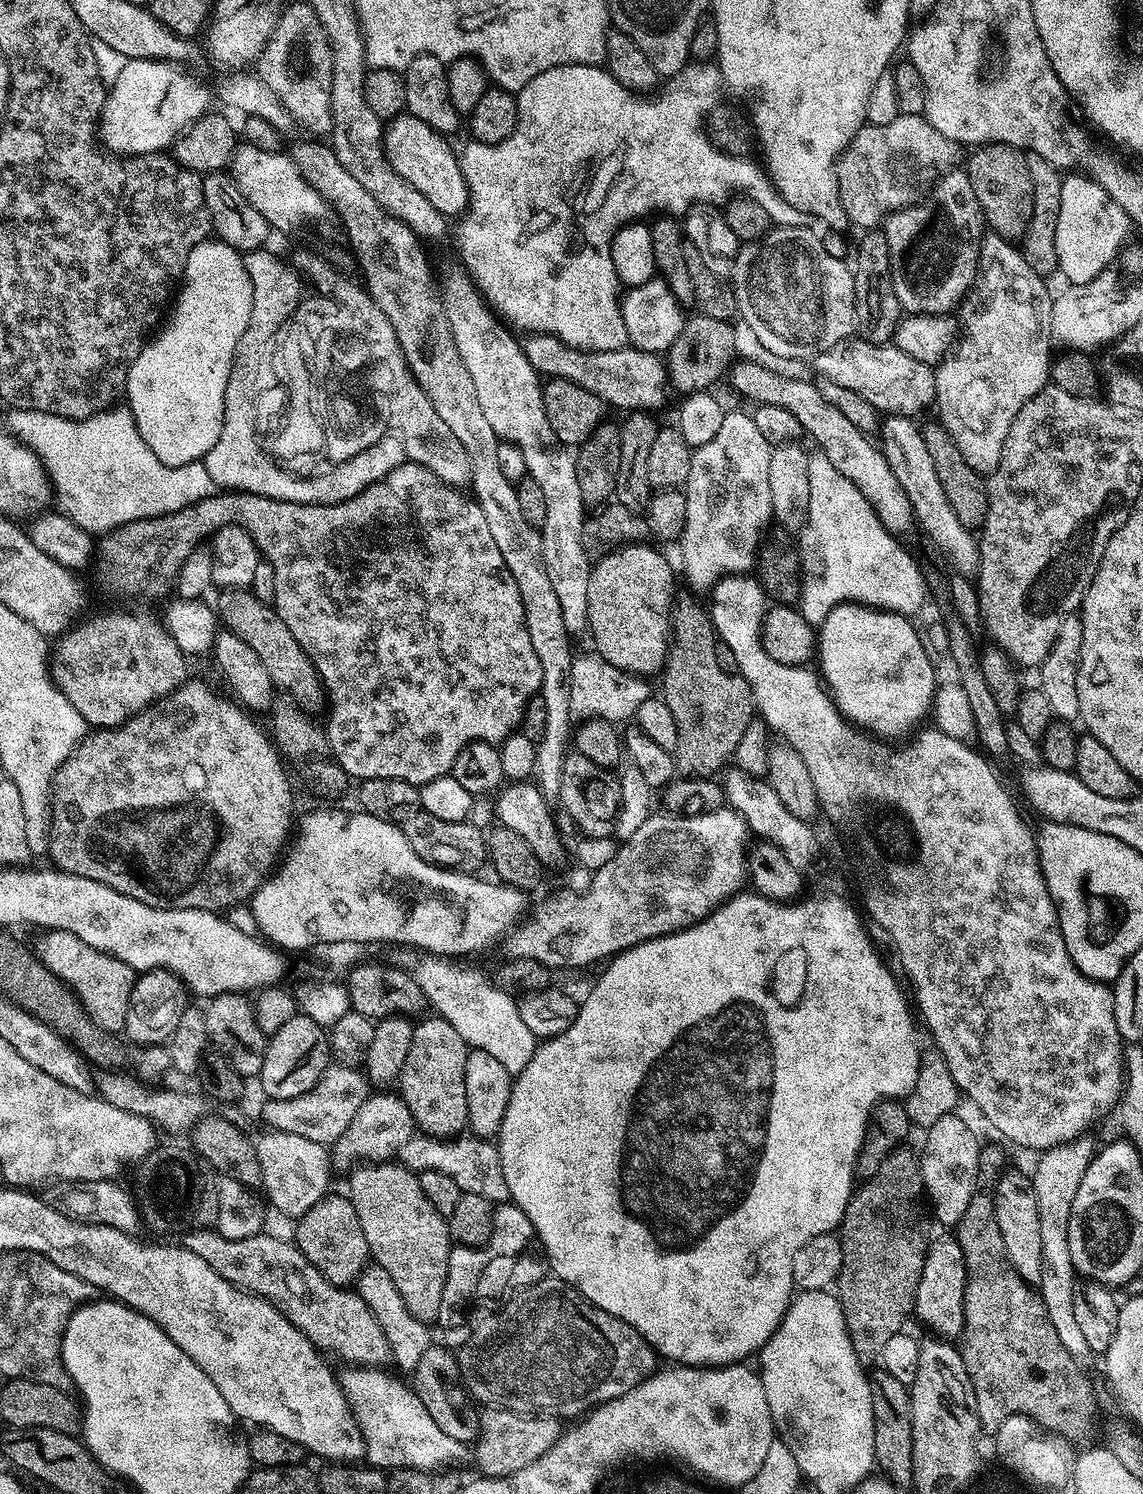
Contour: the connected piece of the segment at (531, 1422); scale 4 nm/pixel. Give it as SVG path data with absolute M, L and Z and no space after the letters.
M485 1407L480 1414L480 1434L474 1441L474 1464L480 1467L479 1475L484 1478L507 1478L538 1462L560 1441L560 1424L559 1419L550 1416Z

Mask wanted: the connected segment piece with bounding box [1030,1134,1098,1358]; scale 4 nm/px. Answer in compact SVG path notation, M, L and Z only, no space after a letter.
M1088 1134L1060 1144L1057 1148L1046 1148L1039 1153L1040 1161L1030 1175L1034 1194L1038 1198L1038 1219L1042 1225L1042 1282L1038 1286L1040 1301L1044 1303L1046 1314L1050 1318L1050 1326L1058 1333L1062 1346L1071 1356L1084 1358L1089 1355L1086 1338L1082 1335L1074 1315L1074 1286L1078 1273L1070 1258L1070 1210L1074 1206L1074 1197L1078 1194L1078 1186L1082 1186L1082 1174L1096 1157L1098 1144Z

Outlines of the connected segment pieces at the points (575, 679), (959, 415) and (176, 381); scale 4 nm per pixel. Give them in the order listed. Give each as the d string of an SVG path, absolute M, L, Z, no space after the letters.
M597 652L584 656L577 655L571 666L568 679L570 686L570 710L573 719L583 722L591 718L604 719L615 724L625 723L635 717L641 706L651 699L652 692L641 675L622 671L621 668L606 662Z
M995 234L985 235L980 242L976 281L958 305L960 337L954 344L956 356L945 355L934 368L934 408L940 411L939 423L954 438L966 463L981 474L995 472L1002 442L1006 442L1018 410L1050 380L1054 296L1044 284L1045 277L1030 270L1023 252L1013 241Z
M209 238L190 250L182 283L171 309L172 317L171 312L167 317L168 325L166 320L163 327L145 343L128 371L126 408L136 420L138 434L146 446L166 466L176 468L203 461L210 446L218 442L218 434L222 434L226 382L230 378L234 350L250 322L253 303L254 286L250 286L250 274L246 274L244 257L238 249L231 248L219 238Z

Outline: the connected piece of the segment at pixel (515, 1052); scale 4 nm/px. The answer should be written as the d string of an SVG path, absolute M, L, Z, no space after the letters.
M424 954L421 960L410 968L414 982L422 990L427 1007L437 1016L441 1016L469 1046L469 1049L481 1048L486 1054L498 1058L502 1066L513 1074L526 1070L530 1058L534 1058L538 1047L538 1038L530 1034L526 1022L518 1014L518 1003L513 993L504 991L480 968L468 964L472 962L457 962L447 956Z

